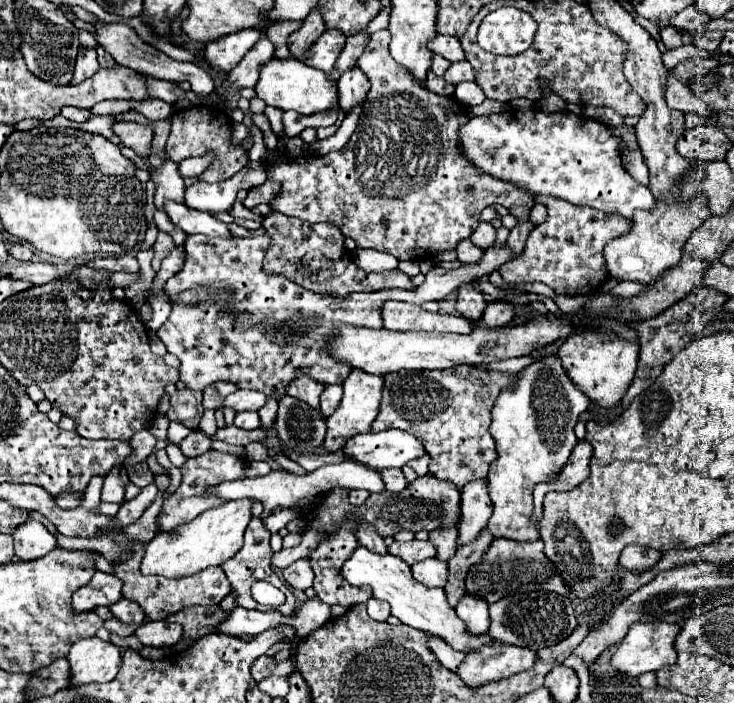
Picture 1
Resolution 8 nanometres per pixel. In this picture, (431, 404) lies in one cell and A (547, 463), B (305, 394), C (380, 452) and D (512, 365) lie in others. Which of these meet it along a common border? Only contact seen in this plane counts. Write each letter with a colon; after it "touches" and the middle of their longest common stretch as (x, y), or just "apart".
A: touches (491, 434)
B: apart
C: touches (405, 431)
D: touches (497, 370)

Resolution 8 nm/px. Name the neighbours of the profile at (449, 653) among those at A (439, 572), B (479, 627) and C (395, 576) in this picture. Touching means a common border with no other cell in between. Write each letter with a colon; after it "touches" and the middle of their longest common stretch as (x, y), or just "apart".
A: apart
B: apart
C: touches (449, 644)

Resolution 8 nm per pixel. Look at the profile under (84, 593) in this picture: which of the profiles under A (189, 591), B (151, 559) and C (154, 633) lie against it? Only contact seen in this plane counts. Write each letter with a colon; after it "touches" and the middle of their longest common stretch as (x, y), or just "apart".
A: touches (121, 583)
B: apart
C: apart

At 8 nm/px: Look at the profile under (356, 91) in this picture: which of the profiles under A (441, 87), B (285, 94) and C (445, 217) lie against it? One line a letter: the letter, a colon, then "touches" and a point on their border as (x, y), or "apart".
A: apart
B: touches (337, 93)
C: touches (368, 80)

